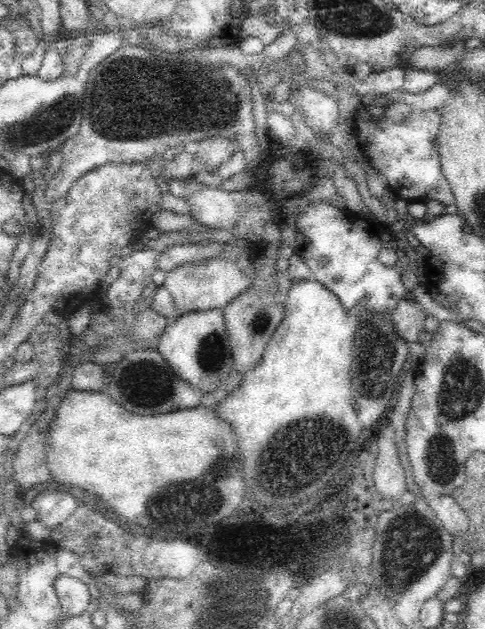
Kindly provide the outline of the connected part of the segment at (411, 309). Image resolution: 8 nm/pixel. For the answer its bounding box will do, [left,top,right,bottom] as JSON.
[389,300,427,344]

